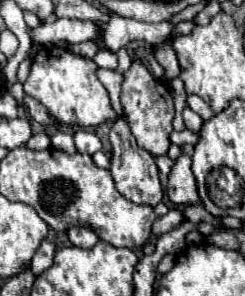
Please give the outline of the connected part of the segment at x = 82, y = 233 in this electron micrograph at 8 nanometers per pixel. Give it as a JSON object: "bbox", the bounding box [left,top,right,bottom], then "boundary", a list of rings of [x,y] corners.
{"bbox":[69,226,99,248],"boundary":[[[73,226],[73,228],[69,228],[69,240],[77,248],[93,248],[99,242],[99,238],[95,236],[95,232],[91,232],[91,228],[85,228],[85,226]]]}

